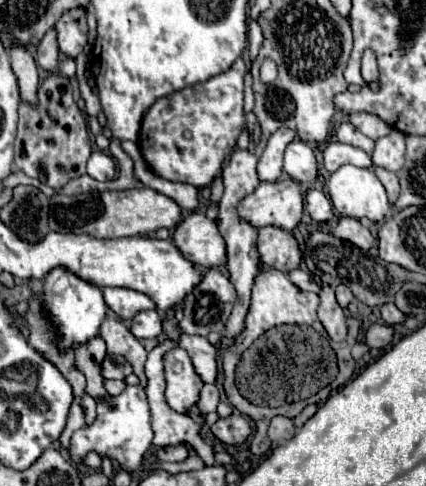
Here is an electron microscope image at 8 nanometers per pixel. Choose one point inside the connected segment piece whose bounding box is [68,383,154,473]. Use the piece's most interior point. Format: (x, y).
(122, 432)

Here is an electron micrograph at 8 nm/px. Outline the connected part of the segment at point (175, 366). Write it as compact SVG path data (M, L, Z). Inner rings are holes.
M182 347L170 349L164 355L166 371L166 403L178 413L190 413L200 401L200 389L204 381L194 371L188 353Z

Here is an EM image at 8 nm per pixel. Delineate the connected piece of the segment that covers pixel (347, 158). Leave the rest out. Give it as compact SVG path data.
M340 141L328 143L328 147L324 149L324 167L328 171L336 171L344 163L352 163L356 167L370 169L372 157L366 151L362 151L354 145L348 145L348 143L340 143Z

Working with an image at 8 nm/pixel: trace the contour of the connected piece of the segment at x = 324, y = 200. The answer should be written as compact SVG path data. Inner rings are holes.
M312 189L308 191L306 195L306 209L310 213L310 217L318 223L324 223L324 221L330 221L334 217L334 209L332 209L332 201L330 197L320 191L320 189Z

